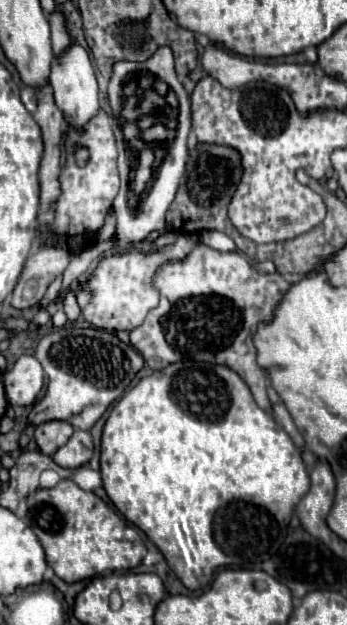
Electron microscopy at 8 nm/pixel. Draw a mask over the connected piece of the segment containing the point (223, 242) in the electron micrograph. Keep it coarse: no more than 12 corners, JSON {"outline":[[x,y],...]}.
{"outline":[[216,230],[200,234],[200,242],[220,252],[236,252],[234,240]]}

